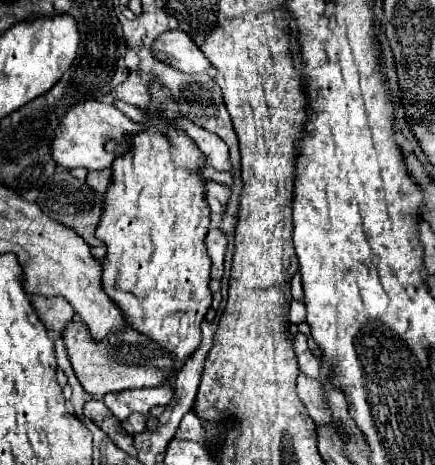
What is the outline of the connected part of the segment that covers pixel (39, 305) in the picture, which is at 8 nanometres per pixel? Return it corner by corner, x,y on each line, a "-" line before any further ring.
35,294
31,298
33,302
33,308
39,316
39,320
45,324
45,328
57,336
63,332
63,328
71,322
73,318
73,308
71,304
67,304
67,300
63,298
45,298
45,296
39,296

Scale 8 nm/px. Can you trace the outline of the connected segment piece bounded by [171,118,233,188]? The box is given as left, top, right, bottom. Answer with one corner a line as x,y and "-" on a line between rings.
187,118
171,120
171,124
185,130
195,140
199,150
207,156
207,168
203,170
203,174
211,178
213,182
233,188
233,168
231,168
231,160
227,154
227,144
223,144
223,140
219,140
219,136
215,136
213,132
207,132
191,124
191,120

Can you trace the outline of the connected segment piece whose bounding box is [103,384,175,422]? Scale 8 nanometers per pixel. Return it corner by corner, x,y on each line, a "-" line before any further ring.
165,384
165,386
159,386
159,388
113,392
113,394
107,394
103,398
103,402
123,422
135,412
147,414
157,404
167,406
173,400
173,392
175,392
175,388
171,384

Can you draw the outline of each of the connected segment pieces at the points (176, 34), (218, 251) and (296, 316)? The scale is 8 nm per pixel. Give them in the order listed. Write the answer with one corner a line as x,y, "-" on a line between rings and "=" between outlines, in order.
179,28
161,34
153,44
153,48
155,48
155,56
161,62
181,72
199,74
211,70
211,62
203,56
203,52
199,52
197,44
=
213,226
213,228
209,228
205,244
207,244
209,256
213,260
211,278
213,280
221,280
223,278
223,258
225,258
225,250
227,250
227,236
223,234
223,230
=
293,300
293,302
291,302
291,308
289,308
289,322
299,324
299,322
303,322
303,320
305,320
305,306
303,306
303,302

